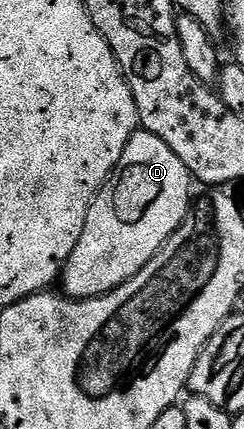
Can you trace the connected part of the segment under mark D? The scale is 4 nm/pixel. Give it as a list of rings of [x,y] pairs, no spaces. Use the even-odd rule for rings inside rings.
[[[135,131],[118,167],[88,209],[84,233],[62,267],[61,290],[71,299],[95,299],[136,277],[190,214],[190,183],[190,170],[160,137]]]

